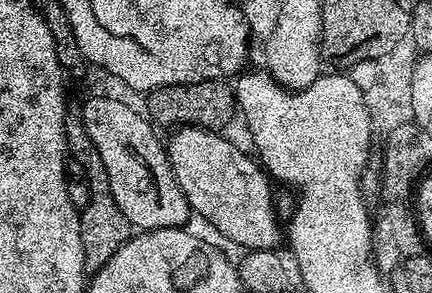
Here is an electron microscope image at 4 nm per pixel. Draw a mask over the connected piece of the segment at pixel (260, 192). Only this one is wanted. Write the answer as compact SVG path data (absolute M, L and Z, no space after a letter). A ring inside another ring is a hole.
M182 126L173 134L166 142L168 159L189 207L245 251L277 249L282 242L282 226L274 209L273 183L259 161L214 130Z

